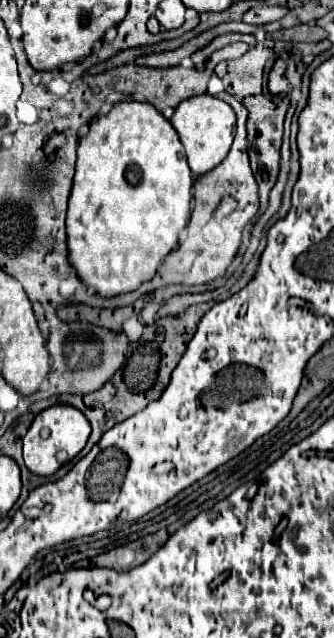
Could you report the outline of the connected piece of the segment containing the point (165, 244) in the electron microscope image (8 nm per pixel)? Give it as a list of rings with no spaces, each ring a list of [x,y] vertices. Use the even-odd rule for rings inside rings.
[[[116,102],[112,110],[104,116],[100,116],[96,122],[90,124],[90,130],[86,136],[78,140],[78,160],[76,160],[76,176],[74,176],[74,186],[70,192],[68,200],[68,218],[66,218],[66,234],[68,234],[68,258],[70,264],[76,268],[80,280],[90,286],[94,292],[98,292],[104,298],[112,298],[124,292],[136,290],[142,282],[150,280],[160,262],[168,252],[172,252],[178,244],[178,232],[186,226],[186,220],[190,218],[190,202],[192,202],[192,184],[194,184],[194,174],[186,162],[182,142],[178,138],[178,132],[174,126],[148,102]]]

